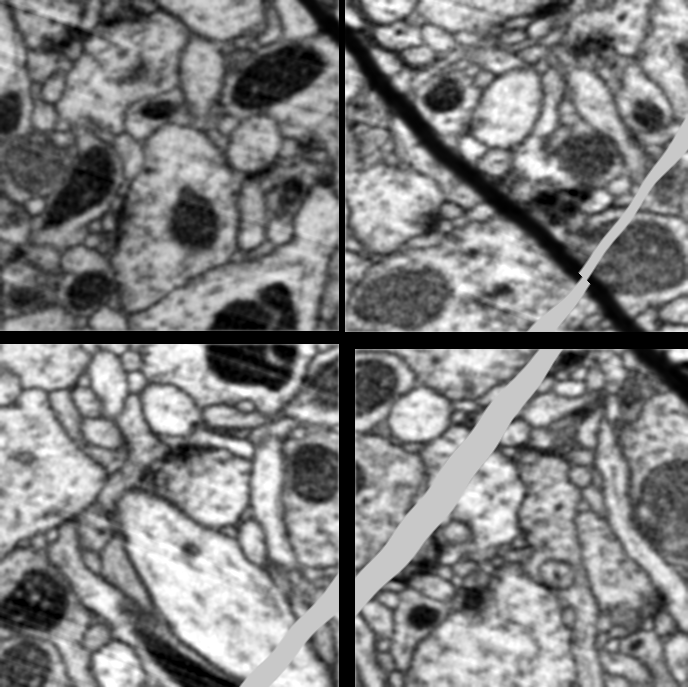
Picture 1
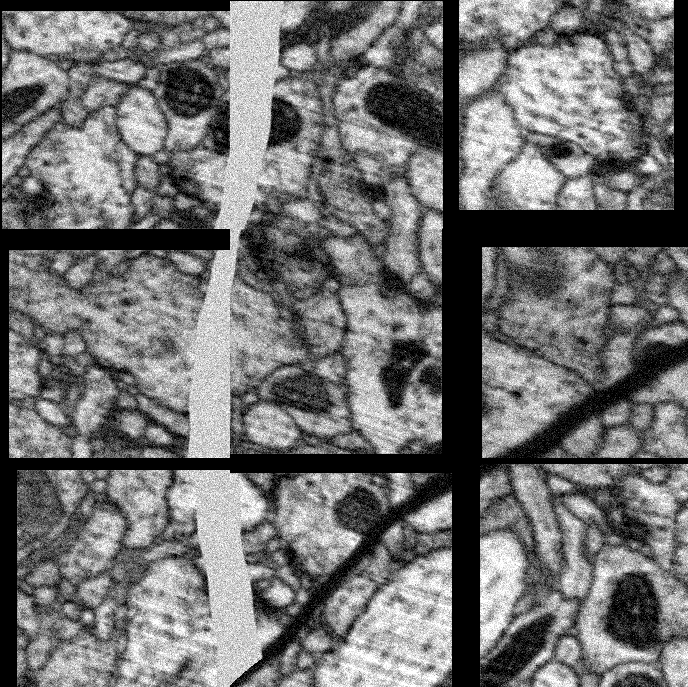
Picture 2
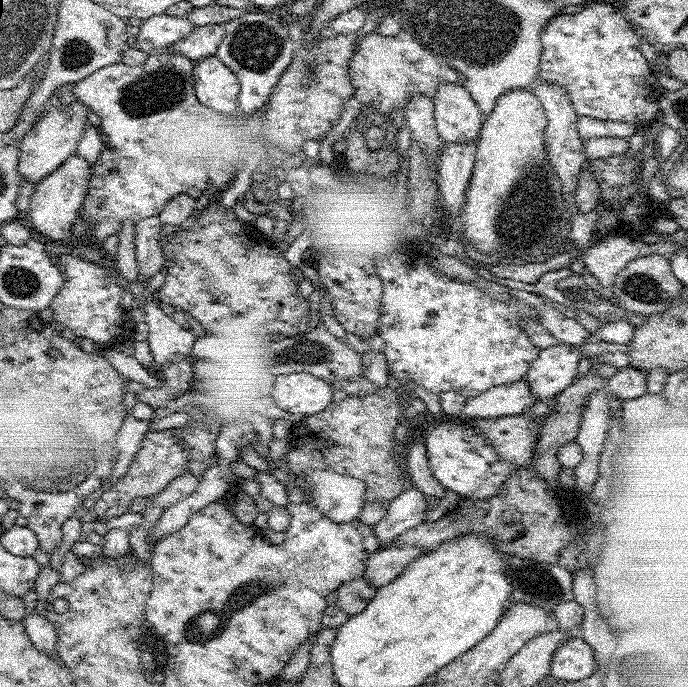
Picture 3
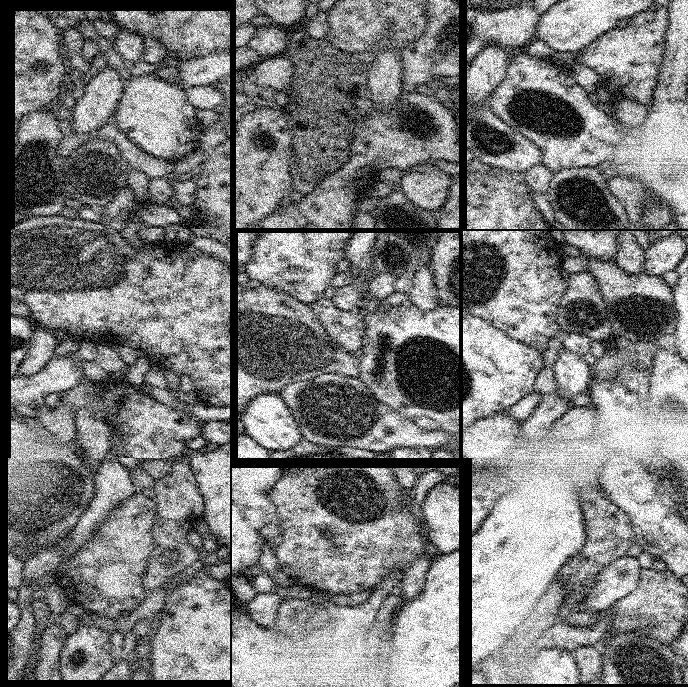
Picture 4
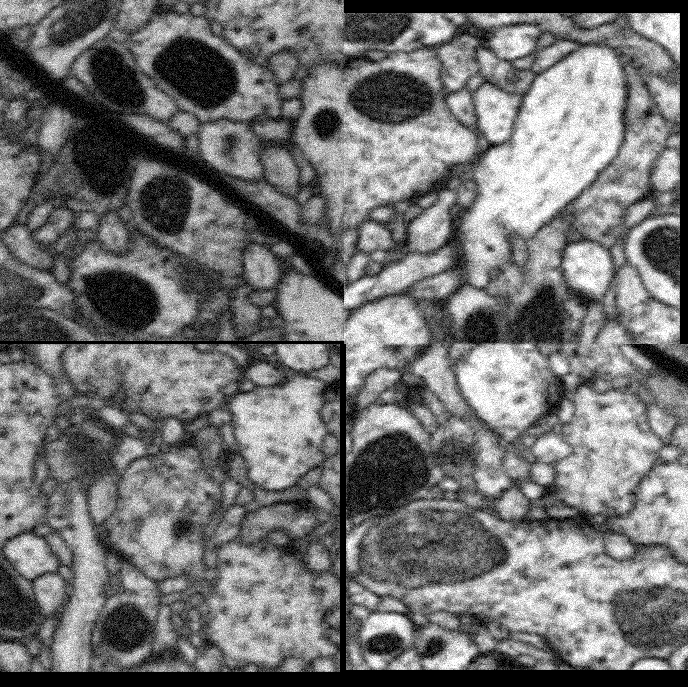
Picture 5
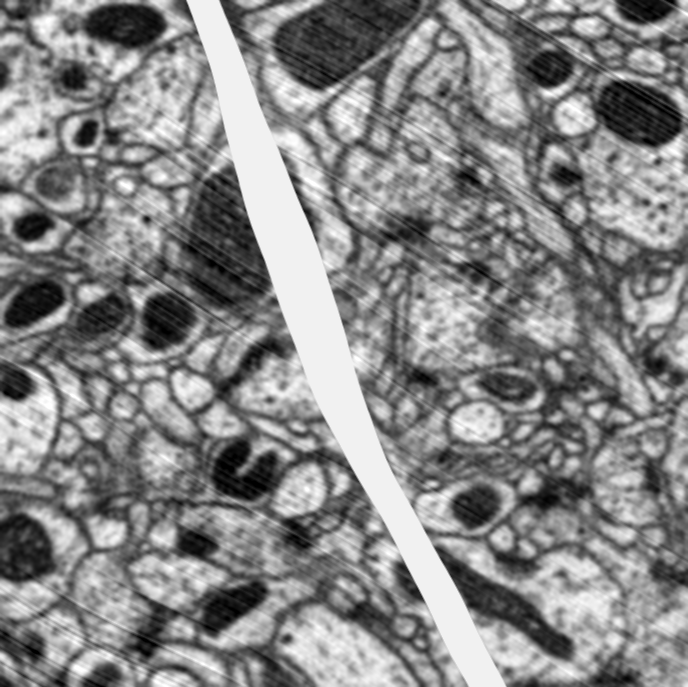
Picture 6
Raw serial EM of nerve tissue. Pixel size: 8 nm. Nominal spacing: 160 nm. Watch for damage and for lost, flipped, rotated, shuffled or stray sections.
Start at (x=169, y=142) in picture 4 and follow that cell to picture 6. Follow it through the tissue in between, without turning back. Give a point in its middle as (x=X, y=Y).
(x=574, y=116)

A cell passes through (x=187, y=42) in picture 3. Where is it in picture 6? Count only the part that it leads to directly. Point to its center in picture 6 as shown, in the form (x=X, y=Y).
(x=579, y=50)

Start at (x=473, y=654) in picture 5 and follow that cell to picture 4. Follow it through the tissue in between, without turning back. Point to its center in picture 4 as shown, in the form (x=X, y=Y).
(x=60, y=374)

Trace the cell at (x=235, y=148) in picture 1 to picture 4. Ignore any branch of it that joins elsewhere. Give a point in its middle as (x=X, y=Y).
(x=428, y=187)

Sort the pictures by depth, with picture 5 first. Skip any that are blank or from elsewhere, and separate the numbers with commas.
5, 4, 1, 2, 3, 6

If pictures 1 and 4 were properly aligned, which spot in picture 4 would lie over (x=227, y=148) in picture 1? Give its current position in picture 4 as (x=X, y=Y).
(x=452, y=184)

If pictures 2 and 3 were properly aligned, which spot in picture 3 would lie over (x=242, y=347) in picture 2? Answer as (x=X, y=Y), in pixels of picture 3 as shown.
(x=269, y=307)

